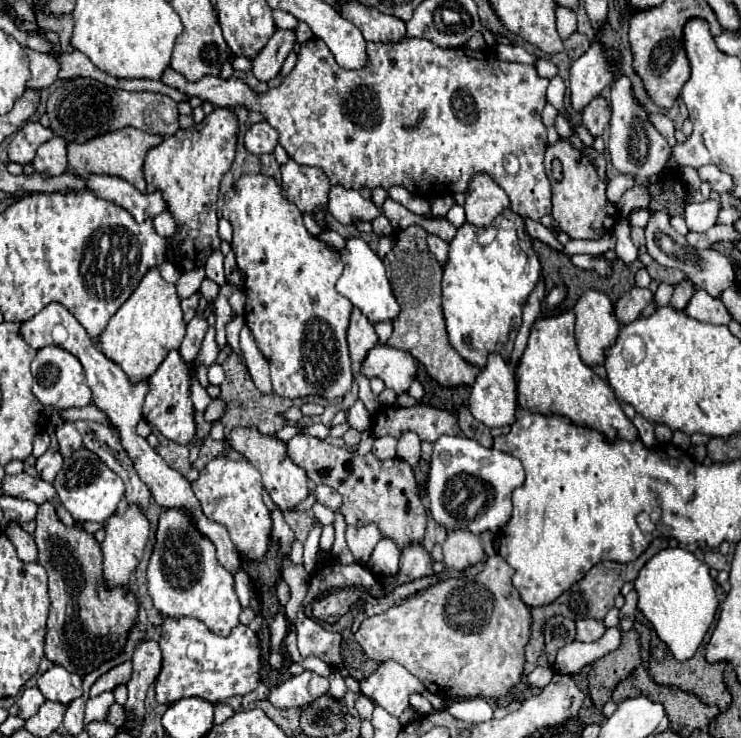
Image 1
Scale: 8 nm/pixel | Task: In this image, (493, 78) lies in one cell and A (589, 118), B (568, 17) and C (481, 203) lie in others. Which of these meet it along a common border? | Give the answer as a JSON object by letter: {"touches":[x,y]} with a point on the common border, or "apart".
{"A":"apart","B":"apart","C":{"touches":[493,180]}}

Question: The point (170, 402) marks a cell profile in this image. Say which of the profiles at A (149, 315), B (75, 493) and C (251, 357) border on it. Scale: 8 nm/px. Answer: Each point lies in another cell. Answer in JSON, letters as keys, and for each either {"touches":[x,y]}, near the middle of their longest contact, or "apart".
{"A":{"touches":[161,363]},"B":"apart","C":"apart"}

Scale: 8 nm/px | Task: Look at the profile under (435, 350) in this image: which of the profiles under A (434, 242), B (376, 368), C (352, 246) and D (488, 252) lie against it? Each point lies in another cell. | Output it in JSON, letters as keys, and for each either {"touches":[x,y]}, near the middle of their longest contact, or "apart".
{"A":{"touches":[432,252]},"B":{"touches":[404,350]},"C":{"touches":[391,289]},"D":{"touches":[445,325]}}

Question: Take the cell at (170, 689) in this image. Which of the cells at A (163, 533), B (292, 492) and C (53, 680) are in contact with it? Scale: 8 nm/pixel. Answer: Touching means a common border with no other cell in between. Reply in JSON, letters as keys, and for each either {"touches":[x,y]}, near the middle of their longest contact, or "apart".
{"A":{"touches":[203,624]},"B":"apart","C":"apart"}

